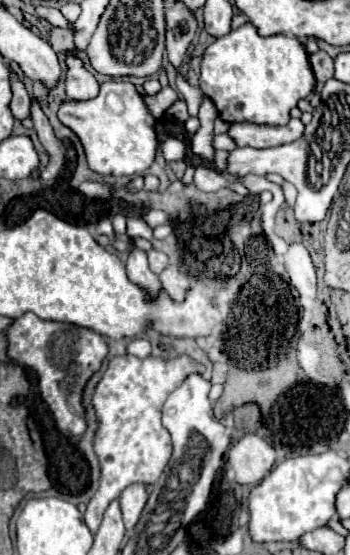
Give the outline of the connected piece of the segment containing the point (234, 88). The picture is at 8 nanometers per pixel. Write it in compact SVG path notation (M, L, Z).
M246 23L208 45L200 61L198 81L202 93L216 105L222 121L270 127L286 125L290 121L290 111L314 89L314 73L304 45L288 35L262 37L252 23Z

